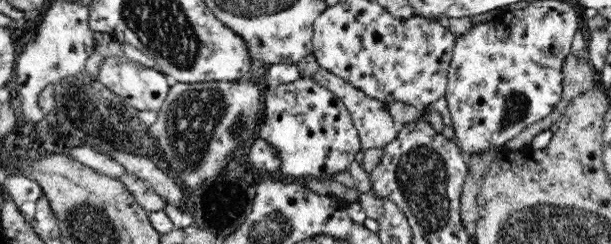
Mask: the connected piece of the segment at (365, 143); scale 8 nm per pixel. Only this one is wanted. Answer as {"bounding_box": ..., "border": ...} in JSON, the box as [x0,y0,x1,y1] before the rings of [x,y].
{"bounding_box":[313,68,399,150],"border":[[[323,68],[313,76],[313,79],[341,98],[344,106],[352,115],[352,122],[357,131],[359,131],[361,147],[364,150],[369,150],[369,148],[384,148],[387,144],[394,142],[398,138],[399,130],[397,123],[387,110],[387,104],[376,98],[368,97],[362,90],[355,88],[352,84],[345,82],[342,78],[331,74],[331,72]]]}

